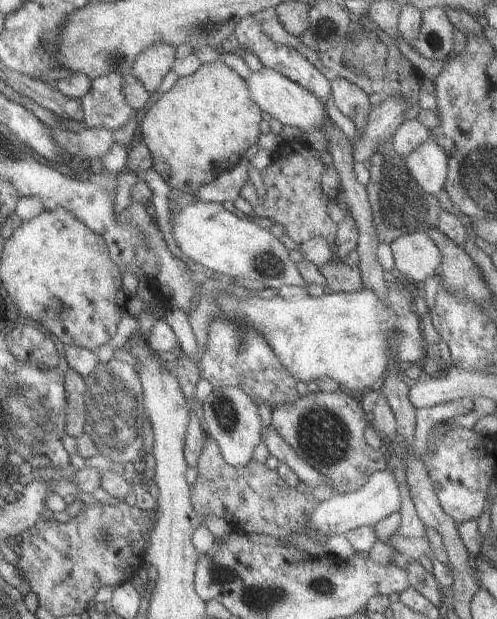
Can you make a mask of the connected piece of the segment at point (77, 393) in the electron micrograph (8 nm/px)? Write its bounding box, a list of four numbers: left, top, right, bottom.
[62,369,86,438]

